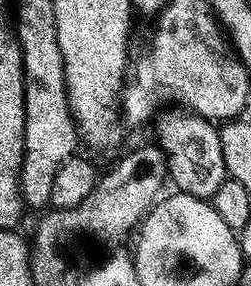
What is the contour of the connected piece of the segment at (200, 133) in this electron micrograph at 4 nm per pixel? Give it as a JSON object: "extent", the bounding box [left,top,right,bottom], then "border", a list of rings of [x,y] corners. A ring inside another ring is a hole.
{"extent":[155,107,228,199],"border":[[[172,107],[169,113],[161,112],[155,118],[156,137],[160,150],[164,153],[164,160],[168,163],[168,177],[176,184],[175,188],[181,193],[190,195],[191,197],[202,197],[210,199],[214,195],[214,191],[218,191],[218,187],[228,177],[226,171],[226,159],[222,159],[222,139],[220,138],[220,130],[207,117],[197,116],[191,111],[185,111],[180,107]]]}

